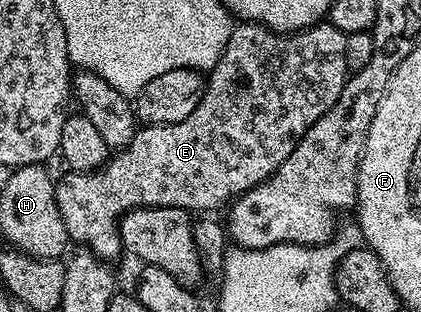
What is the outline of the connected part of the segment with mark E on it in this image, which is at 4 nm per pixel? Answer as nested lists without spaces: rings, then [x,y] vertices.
[[[329,21],[317,23],[313,27],[308,27],[306,31],[294,33],[271,31],[262,23],[236,22],[231,28],[229,45],[225,45],[225,53],[221,53],[221,61],[217,61],[217,65],[212,67],[206,76],[203,99],[197,105],[197,109],[193,109],[193,113],[189,113],[189,117],[185,117],[185,121],[140,126],[136,130],[133,141],[129,141],[127,147],[118,148],[99,170],[86,173],[67,173],[63,180],[60,178],[56,182],[55,200],[57,209],[61,213],[61,221],[65,221],[68,240],[72,244],[79,243],[75,245],[82,245],[98,259],[112,261],[111,259],[117,258],[123,251],[123,242],[119,239],[119,221],[135,207],[183,207],[188,213],[211,213],[214,212],[211,211],[214,207],[224,206],[223,208],[226,208],[240,195],[252,191],[257,184],[264,183],[287,160],[289,153],[293,153],[293,149],[301,141],[301,137],[305,137],[307,130],[317,121],[321,121],[321,117],[325,117],[325,113],[329,113],[329,109],[333,109],[337,97],[341,97],[341,89],[347,84],[349,78],[347,43],[349,43],[349,36],[341,29],[334,27]]]

